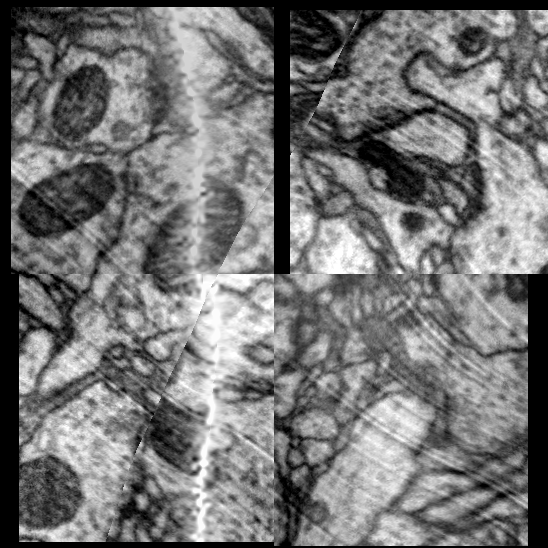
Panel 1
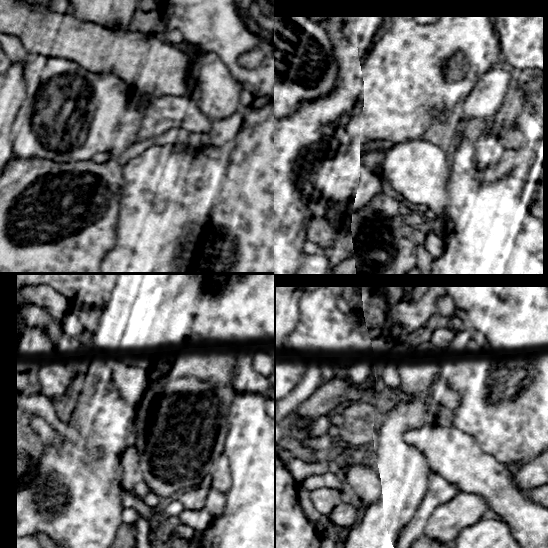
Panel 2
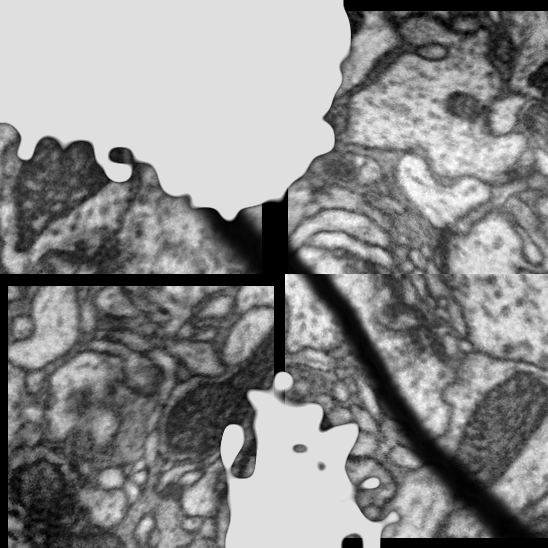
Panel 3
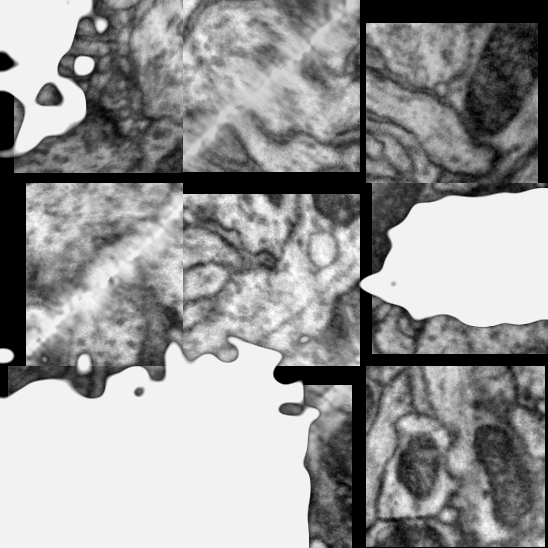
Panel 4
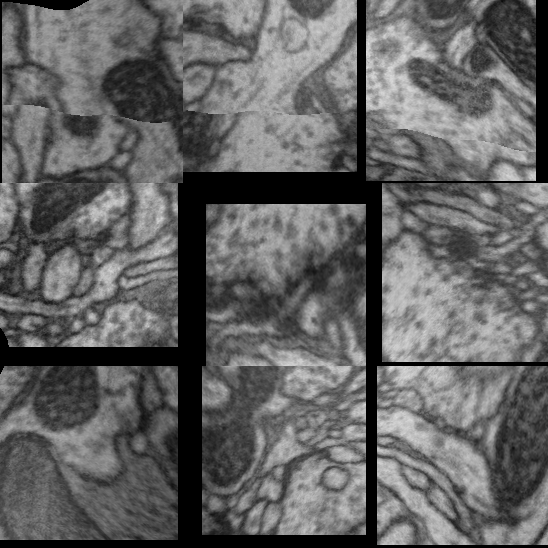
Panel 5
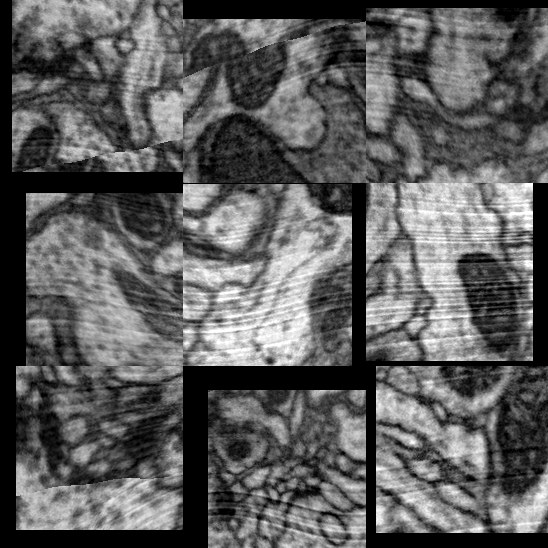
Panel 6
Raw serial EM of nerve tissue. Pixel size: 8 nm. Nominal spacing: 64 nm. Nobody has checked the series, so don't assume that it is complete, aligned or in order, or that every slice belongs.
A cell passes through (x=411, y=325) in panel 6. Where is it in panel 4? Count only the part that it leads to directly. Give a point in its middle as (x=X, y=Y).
(x=449, y=516)

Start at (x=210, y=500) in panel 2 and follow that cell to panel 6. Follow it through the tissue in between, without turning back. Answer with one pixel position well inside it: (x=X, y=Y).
(x=273, y=520)

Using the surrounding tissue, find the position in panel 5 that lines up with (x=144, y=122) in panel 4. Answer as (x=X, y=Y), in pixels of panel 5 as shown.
(x=538, y=298)

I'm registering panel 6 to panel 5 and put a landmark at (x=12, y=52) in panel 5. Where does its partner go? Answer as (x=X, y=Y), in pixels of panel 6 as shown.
(x=389, y=217)

